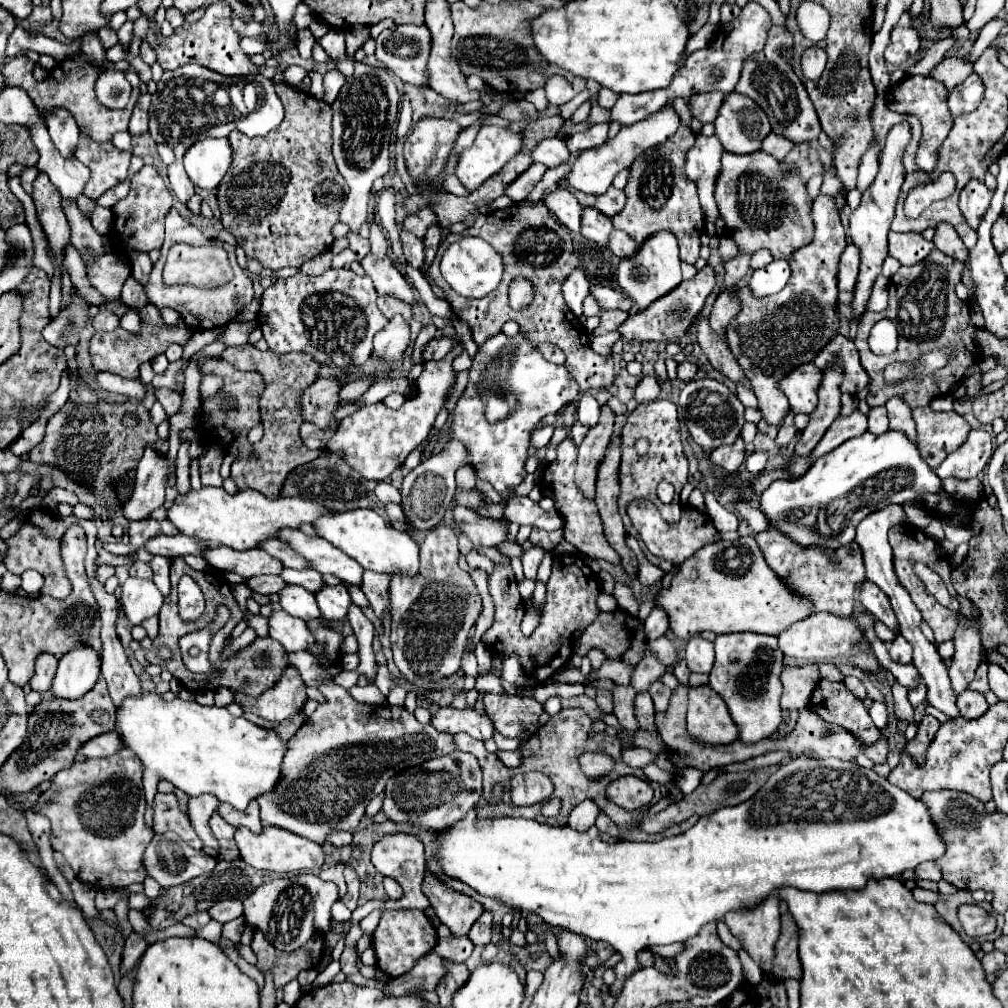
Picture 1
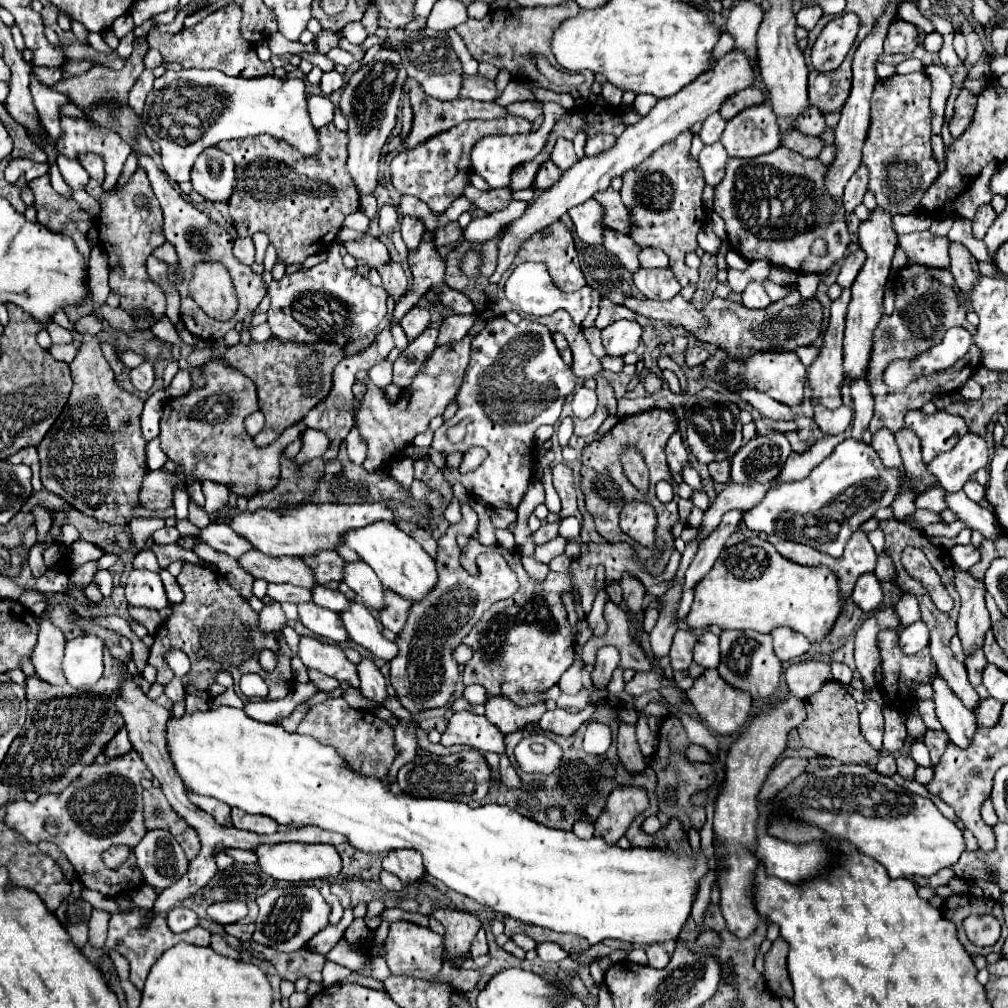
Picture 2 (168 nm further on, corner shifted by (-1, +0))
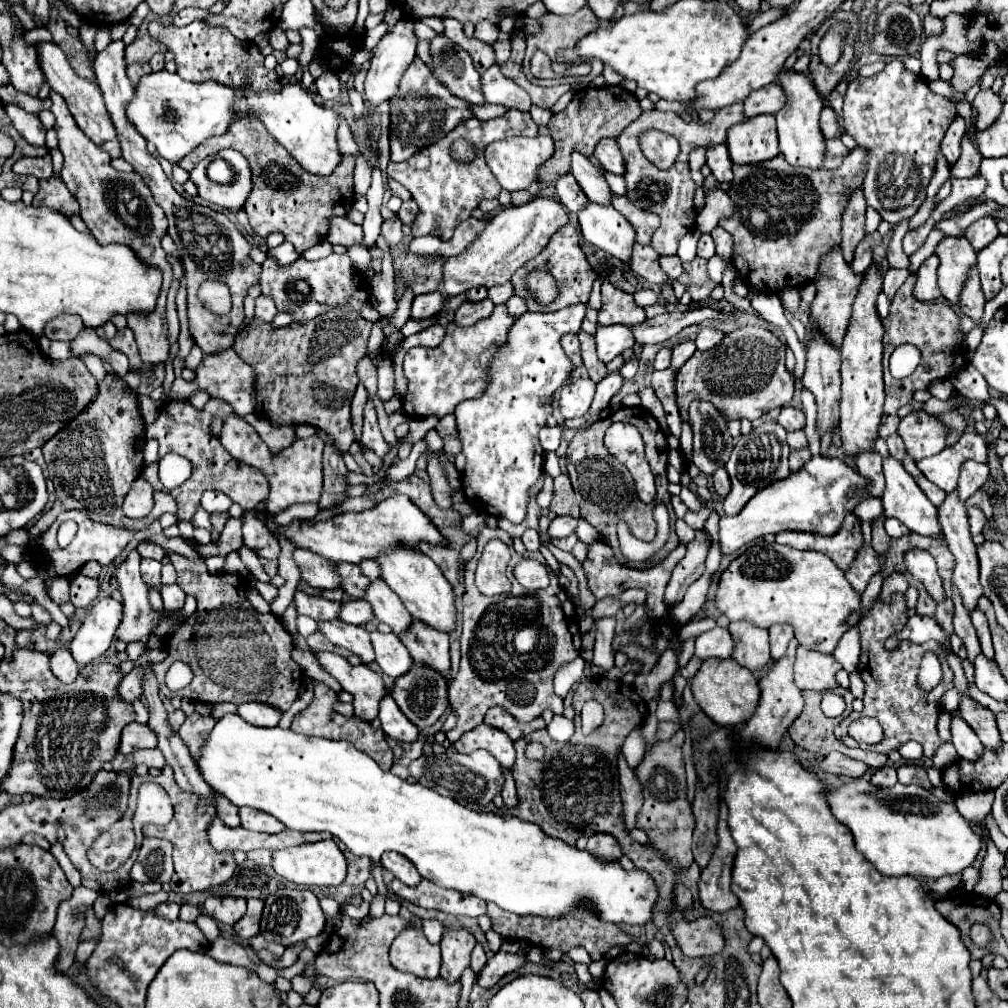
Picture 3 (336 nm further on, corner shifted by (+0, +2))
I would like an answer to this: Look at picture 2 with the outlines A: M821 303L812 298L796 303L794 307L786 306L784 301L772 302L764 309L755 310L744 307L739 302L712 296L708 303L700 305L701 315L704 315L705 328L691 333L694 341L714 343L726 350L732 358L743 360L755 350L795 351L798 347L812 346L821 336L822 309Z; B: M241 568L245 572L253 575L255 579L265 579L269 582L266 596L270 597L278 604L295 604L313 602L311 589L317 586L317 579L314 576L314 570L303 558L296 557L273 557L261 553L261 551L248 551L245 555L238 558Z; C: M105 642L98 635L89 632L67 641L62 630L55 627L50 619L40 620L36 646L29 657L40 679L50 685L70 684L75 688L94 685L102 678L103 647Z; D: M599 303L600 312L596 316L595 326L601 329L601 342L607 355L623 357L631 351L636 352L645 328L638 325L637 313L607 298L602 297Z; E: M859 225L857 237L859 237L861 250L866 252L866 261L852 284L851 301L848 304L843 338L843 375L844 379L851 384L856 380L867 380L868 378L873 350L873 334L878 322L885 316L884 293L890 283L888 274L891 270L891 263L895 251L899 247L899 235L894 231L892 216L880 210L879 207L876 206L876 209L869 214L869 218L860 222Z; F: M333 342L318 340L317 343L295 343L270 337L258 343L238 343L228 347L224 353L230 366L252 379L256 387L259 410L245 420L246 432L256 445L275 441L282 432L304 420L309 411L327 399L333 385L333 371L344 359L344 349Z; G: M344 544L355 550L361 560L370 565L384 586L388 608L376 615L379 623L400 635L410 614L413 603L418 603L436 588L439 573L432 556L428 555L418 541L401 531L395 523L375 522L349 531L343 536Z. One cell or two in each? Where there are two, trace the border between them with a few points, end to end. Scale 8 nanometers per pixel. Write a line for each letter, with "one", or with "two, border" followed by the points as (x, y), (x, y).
A: one
B: two, border (269, 583), (288, 583), (310, 589)
C: two, border (67, 641), (62, 657), (62, 672), (67, 683)
D: two, border (637, 320), (620, 319), (601, 329)
E: one
F: two, border (259, 409), (263, 415), (264, 422), (260, 431), (253, 438)
G: two, border (386, 589), (397, 593), (412, 603)

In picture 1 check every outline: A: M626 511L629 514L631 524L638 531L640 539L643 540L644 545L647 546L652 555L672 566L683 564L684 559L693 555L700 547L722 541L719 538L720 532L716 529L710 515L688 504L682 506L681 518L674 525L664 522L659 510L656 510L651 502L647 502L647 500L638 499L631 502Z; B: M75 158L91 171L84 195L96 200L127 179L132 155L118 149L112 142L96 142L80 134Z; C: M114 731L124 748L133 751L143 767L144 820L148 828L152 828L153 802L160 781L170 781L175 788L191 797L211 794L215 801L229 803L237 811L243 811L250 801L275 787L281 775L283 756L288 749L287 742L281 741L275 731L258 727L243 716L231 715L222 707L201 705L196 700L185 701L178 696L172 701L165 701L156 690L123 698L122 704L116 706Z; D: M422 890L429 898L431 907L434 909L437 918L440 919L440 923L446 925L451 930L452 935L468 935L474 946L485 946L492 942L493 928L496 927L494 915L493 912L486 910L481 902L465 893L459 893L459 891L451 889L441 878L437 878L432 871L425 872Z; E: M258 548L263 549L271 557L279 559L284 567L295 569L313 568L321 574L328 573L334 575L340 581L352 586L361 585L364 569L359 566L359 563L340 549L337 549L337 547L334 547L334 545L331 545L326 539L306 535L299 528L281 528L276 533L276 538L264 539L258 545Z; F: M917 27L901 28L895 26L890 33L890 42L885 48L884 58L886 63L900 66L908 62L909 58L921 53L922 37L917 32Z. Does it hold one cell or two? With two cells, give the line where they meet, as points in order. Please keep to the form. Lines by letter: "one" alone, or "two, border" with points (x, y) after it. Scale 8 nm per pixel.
A: one
B: one
C: one
D: two, border (486, 910), (472, 923), (467, 932), (468, 934)
E: two, border (275, 538), (287, 544), (310, 567)
F: one

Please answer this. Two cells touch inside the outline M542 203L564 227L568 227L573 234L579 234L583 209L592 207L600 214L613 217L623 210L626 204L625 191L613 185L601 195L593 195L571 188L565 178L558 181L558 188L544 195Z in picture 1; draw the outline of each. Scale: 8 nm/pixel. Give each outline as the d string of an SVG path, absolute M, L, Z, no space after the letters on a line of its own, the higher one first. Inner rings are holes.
M563 178L558 181L558 188L571 192L584 208L592 207L600 211L600 214L607 215L607 217L613 217L613 215L619 213L626 204L625 191L615 188L613 185L608 187L604 194L593 195L571 188L566 184L565 178Z
M556 188L544 195L542 203L564 227L568 227L573 234L579 234L580 222L584 207L571 192Z

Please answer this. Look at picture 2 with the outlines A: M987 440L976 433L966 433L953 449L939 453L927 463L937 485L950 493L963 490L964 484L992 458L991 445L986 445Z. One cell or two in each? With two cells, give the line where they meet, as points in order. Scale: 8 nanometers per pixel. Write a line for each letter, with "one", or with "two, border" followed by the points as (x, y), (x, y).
A: one

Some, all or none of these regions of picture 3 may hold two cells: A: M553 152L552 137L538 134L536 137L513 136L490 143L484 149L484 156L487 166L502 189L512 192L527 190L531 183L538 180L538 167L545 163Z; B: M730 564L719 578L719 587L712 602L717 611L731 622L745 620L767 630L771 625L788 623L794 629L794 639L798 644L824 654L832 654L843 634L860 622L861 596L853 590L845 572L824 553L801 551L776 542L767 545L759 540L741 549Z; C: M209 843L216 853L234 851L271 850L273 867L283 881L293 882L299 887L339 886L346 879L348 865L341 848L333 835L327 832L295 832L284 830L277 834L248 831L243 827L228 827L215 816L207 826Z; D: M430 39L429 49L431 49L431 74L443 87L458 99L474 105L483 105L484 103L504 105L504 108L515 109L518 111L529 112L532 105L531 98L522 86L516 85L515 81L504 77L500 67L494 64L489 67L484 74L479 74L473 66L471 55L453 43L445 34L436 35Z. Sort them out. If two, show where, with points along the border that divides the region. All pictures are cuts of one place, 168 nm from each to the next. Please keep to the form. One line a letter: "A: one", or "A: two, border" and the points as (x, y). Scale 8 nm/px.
A: one
B: one
C: two, border (334, 839), (324, 838), (320, 841), (296, 843), (292, 846), (276, 848), (272, 851)
D: two, border (481, 75), (479, 78), (480, 90), (485, 102)

